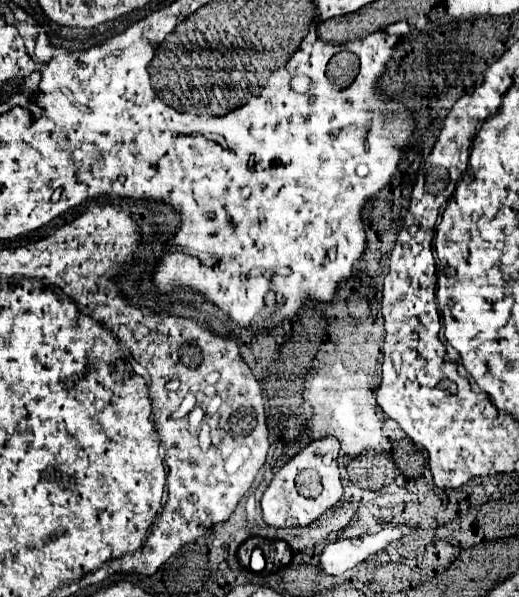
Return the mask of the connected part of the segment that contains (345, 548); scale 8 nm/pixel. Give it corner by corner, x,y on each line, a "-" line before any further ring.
388,526
376,534
364,534
358,538
350,538
350,540
338,540
328,544
322,552
320,552
320,568
326,574
338,576
354,566
358,566
362,560
366,560
368,556
384,550
390,542
400,540
402,536
414,532
414,528
408,526

